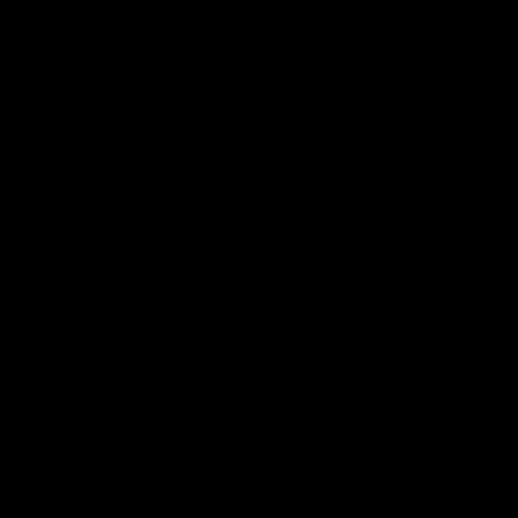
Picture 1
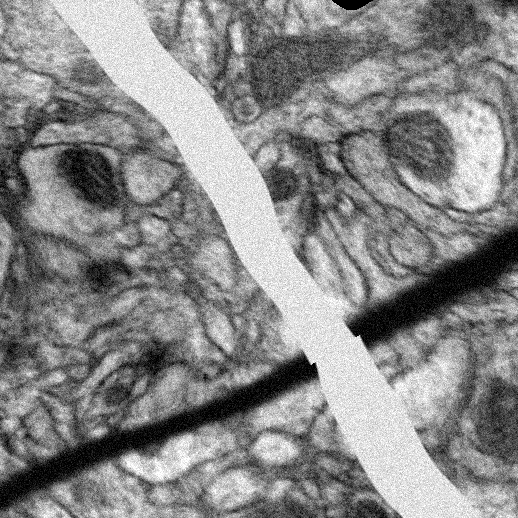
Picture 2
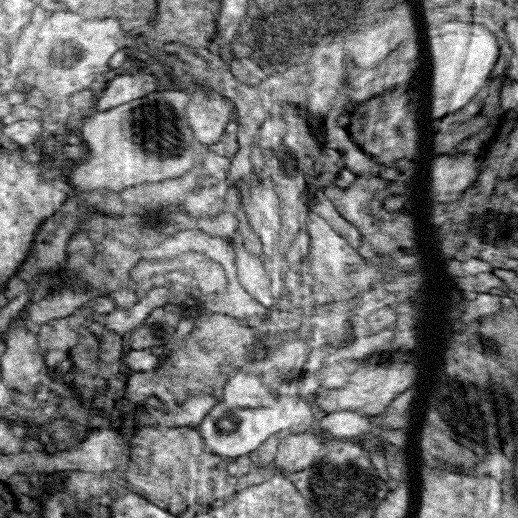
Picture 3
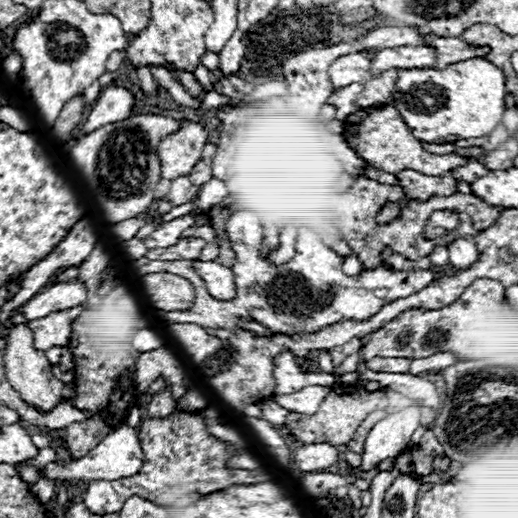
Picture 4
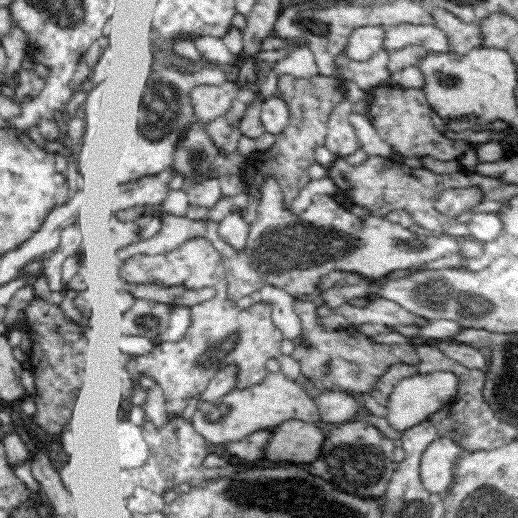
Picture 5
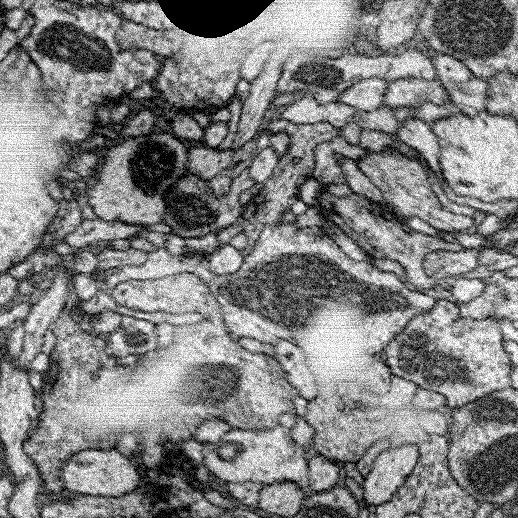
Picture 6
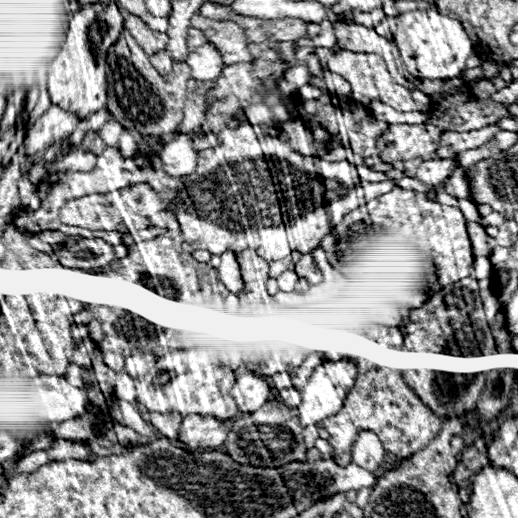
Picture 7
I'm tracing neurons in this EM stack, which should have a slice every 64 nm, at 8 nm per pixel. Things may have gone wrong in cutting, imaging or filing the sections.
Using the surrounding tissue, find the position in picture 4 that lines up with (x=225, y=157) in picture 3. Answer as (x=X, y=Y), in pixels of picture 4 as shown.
(x=195, y=187)

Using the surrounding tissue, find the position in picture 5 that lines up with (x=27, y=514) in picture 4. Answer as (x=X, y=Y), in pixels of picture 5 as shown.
(x=8, y=483)

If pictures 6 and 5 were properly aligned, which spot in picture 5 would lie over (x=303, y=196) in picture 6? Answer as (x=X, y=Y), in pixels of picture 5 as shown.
(x=317, y=165)

